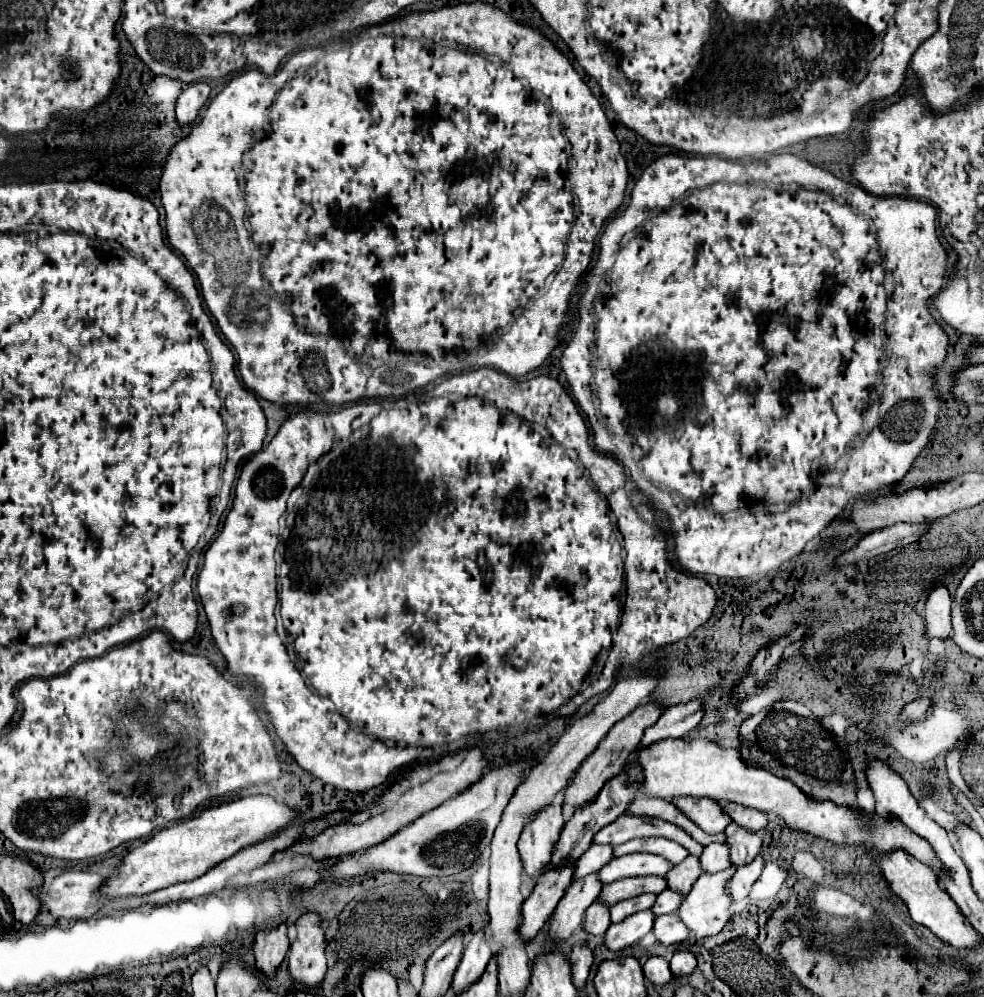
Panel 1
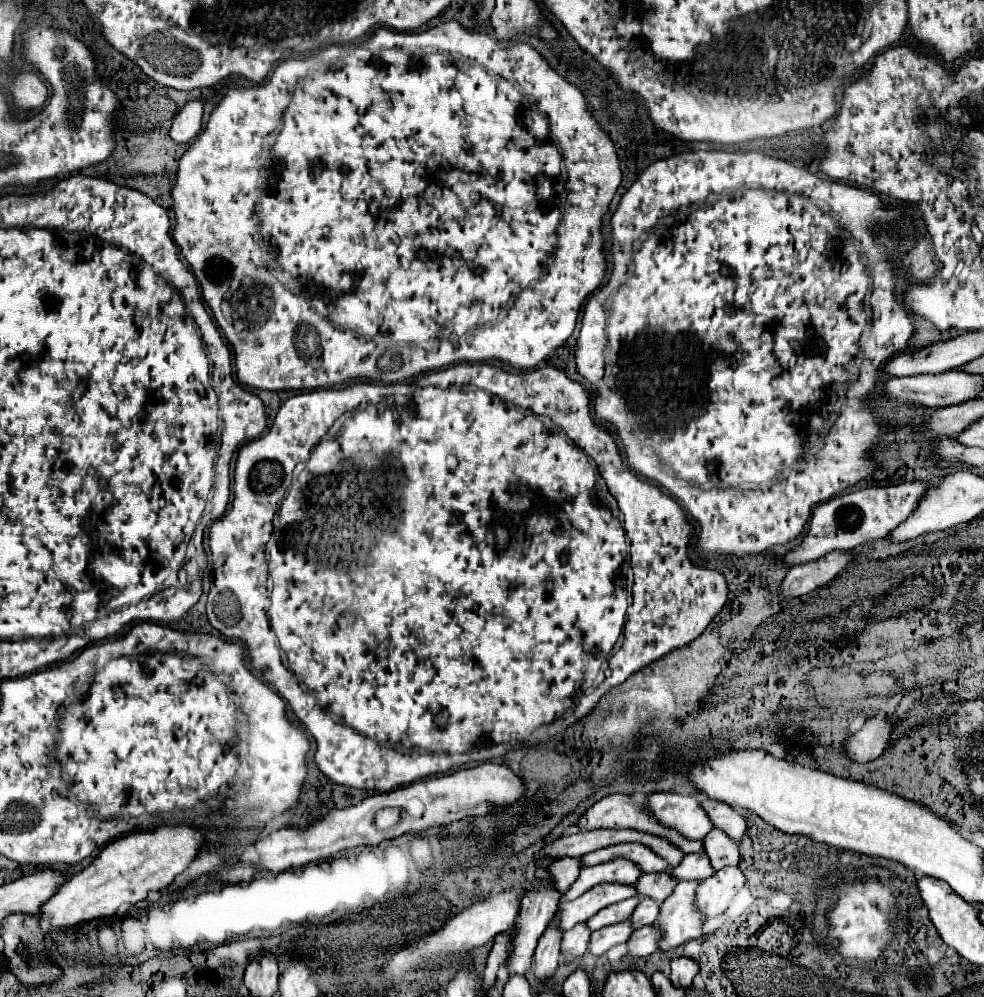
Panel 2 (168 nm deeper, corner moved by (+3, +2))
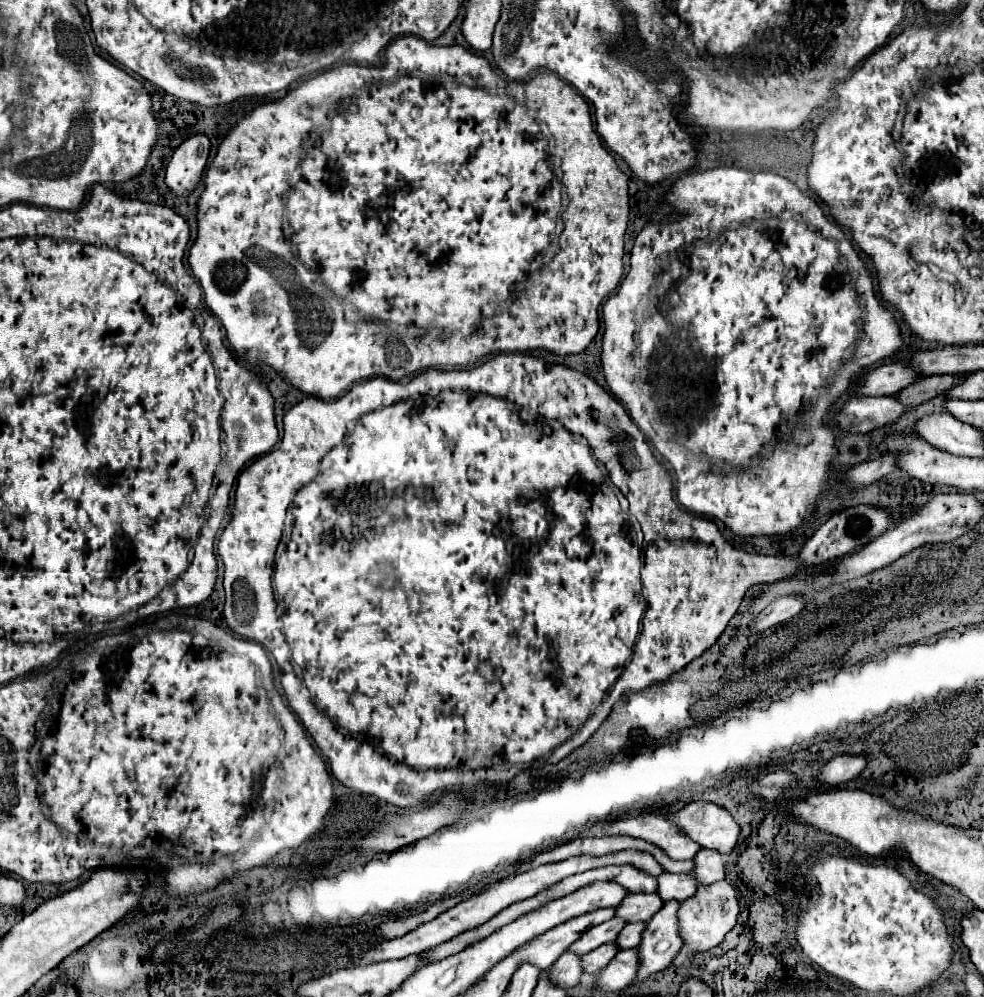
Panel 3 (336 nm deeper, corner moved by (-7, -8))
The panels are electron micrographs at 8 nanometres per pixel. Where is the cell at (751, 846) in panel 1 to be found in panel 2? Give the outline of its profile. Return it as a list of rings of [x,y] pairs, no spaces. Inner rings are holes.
[[[711,830],[703,838],[703,850],[709,856],[709,862],[715,870],[721,870],[725,866],[735,866],[739,862],[739,848],[737,842],[729,840],[723,832]]]

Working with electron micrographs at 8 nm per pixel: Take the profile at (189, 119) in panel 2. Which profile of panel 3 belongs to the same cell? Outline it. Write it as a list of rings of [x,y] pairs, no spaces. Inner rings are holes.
[[[195,134],[175,150],[165,176],[167,186],[175,194],[187,194],[197,186],[209,158],[209,148],[209,138],[205,134]]]

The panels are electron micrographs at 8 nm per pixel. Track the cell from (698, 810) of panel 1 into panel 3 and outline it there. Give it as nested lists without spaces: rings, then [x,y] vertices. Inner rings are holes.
[[[659,812],[623,816],[613,824],[609,834],[629,834],[635,838],[643,838],[663,848],[673,860],[691,860],[701,848],[695,846],[695,842],[691,842],[691,838],[687,838],[685,834],[679,834],[679,830],[671,826],[671,818]]]

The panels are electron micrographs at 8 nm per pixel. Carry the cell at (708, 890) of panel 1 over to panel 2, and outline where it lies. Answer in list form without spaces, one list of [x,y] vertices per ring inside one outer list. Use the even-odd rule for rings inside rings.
[[[679,882],[671,896],[659,904],[659,916],[653,924],[661,934],[659,950],[671,950],[701,936],[703,920],[697,916],[697,908],[693,908],[695,886]]]

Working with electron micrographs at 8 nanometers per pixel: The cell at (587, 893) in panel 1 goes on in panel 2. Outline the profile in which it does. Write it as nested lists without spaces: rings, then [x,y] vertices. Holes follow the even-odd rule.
[[[549,924],[549,928],[543,932],[537,950],[535,950],[535,962],[533,962],[533,972],[537,980],[547,980],[555,974],[557,964],[559,964],[559,956],[561,952],[557,950],[557,940],[561,940],[561,932],[557,932],[557,928],[553,924]]]

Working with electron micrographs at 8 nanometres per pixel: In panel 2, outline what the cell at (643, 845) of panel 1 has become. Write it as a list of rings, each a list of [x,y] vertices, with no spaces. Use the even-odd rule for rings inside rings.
[[[615,844],[609,848],[601,848],[597,852],[581,856],[581,866],[595,866],[595,864],[605,864],[615,858],[627,858],[631,860],[641,872],[663,872],[667,870],[669,864],[665,860],[659,860],[655,852],[649,852],[643,844]]]

